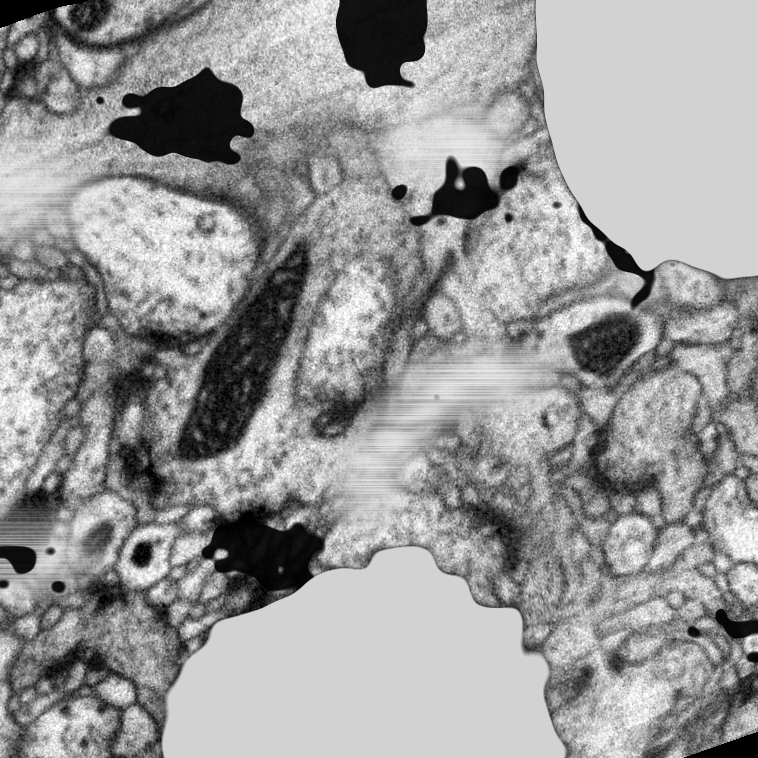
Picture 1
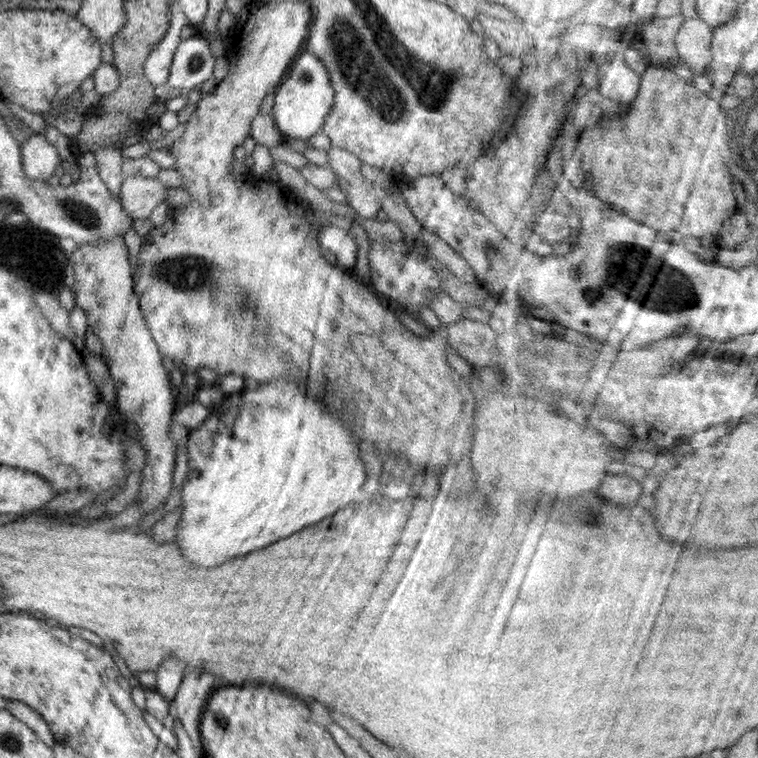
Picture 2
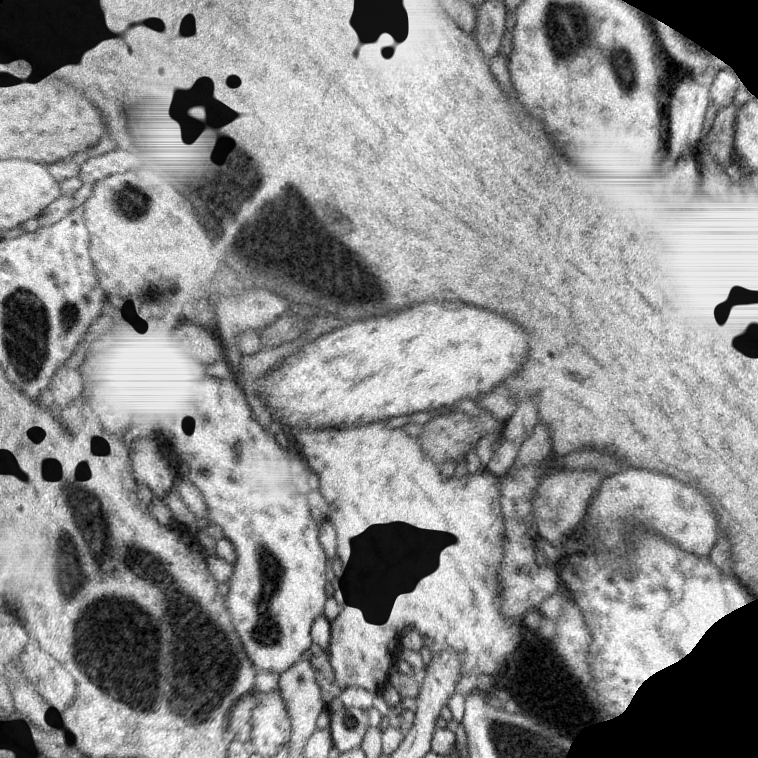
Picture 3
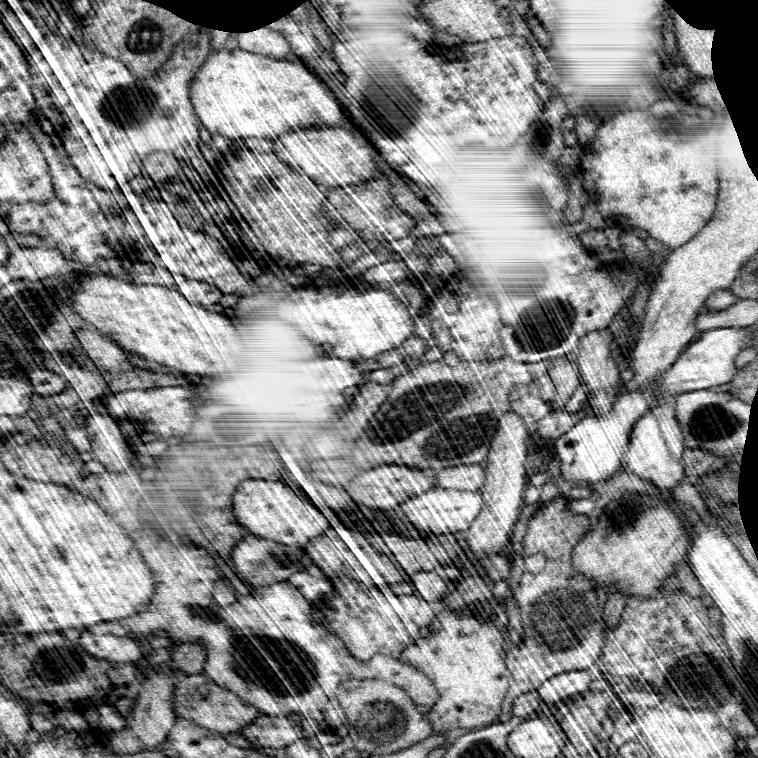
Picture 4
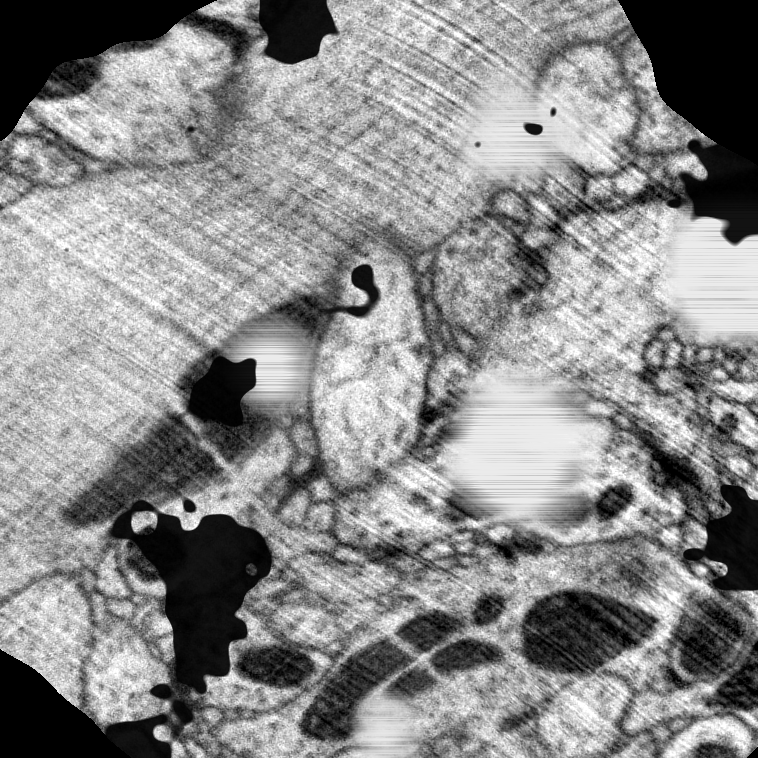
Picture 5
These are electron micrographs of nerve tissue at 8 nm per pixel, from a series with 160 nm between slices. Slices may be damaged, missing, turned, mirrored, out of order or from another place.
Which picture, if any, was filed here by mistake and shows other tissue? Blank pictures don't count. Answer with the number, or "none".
4

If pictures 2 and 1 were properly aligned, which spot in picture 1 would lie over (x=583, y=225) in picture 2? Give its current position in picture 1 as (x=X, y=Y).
(x=573, y=408)

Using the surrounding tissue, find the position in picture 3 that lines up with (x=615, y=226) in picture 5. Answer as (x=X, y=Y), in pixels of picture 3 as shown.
(x=500, y=571)

